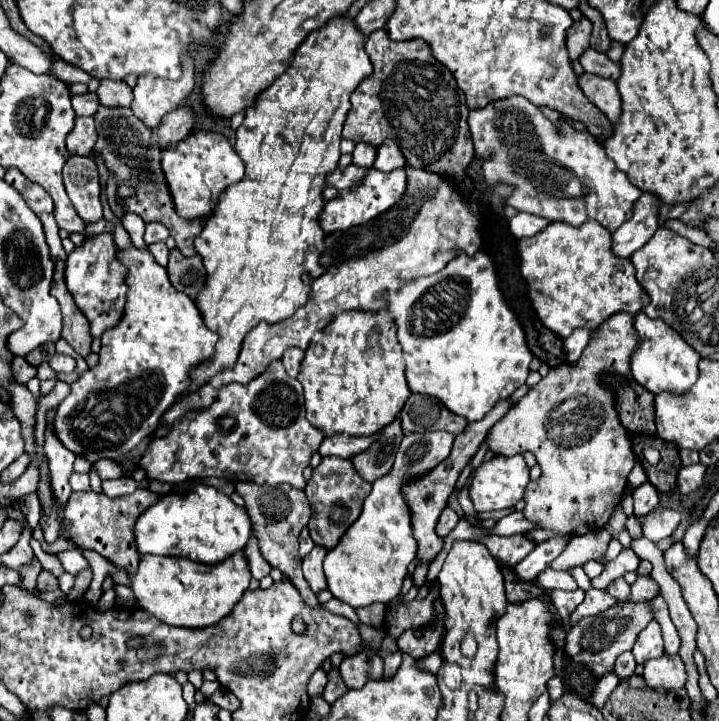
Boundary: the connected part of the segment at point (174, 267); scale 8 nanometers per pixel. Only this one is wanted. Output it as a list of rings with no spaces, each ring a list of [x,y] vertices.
[[[172,249],[166,269],[168,269],[170,283],[192,299],[196,299],[196,295],[206,285],[206,269],[198,253],[192,257],[184,257],[180,249]]]

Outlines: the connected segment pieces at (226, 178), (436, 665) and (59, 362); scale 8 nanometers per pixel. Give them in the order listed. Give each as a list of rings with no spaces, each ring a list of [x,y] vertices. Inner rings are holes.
[[[194,131],[176,145],[170,145],[162,151],[162,167],[176,201],[176,211],[182,217],[208,217],[220,193],[244,177],[244,163],[234,153],[228,137],[218,131]]]
[[[432,653],[432,655],[428,655],[428,657],[422,657],[422,659],[418,659],[418,661],[416,661],[416,667],[418,667],[418,669],[424,669],[424,671],[428,671],[428,673],[434,673],[434,675],[436,675],[436,673],[440,671],[442,663],[444,663],[442,655],[440,655],[440,653]]]
[[[54,355],[52,359],[50,359],[50,367],[54,369],[54,371],[58,371],[58,373],[72,373],[74,369],[76,369],[76,359],[72,359],[72,357],[68,357],[68,355]]]

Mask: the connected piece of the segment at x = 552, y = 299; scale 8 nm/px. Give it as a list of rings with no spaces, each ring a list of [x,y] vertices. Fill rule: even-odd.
[[[554,221],[536,235],[520,239],[518,253],[520,253],[520,273],[528,283],[528,295],[540,321],[564,339],[578,327],[594,329],[618,311],[636,315],[650,303],[648,293],[636,281],[636,269],[632,261],[616,257],[612,253],[612,233],[604,229],[598,221],[586,221],[580,227]]]

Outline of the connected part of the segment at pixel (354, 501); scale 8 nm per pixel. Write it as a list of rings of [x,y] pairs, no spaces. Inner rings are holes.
[[[322,457],[320,465],[314,469],[312,479],[308,481],[304,491],[312,505],[312,519],[308,523],[310,535],[316,545],[320,543],[326,549],[332,549],[340,541],[344,531],[360,517],[362,503],[368,497],[368,493],[372,491],[372,483],[368,483],[356,475],[356,469],[350,459]]]

